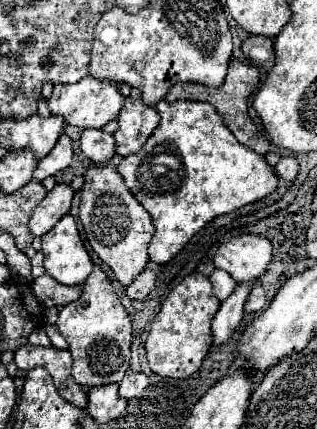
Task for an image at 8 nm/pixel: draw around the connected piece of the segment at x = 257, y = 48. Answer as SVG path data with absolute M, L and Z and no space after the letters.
M250 35L242 43L244 55L260 69L270 69L274 65L274 41L262 35Z

